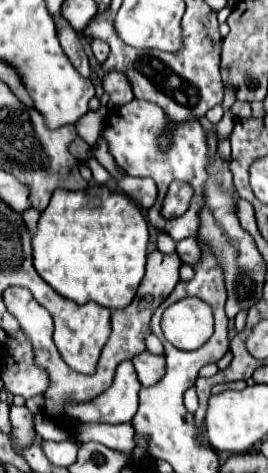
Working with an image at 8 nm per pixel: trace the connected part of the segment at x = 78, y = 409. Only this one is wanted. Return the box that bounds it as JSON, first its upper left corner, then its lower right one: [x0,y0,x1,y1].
[65,361,141,423]

